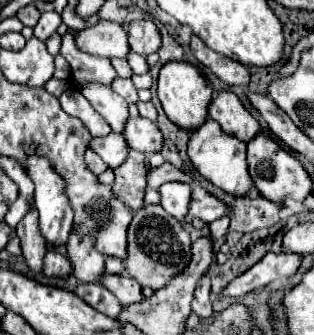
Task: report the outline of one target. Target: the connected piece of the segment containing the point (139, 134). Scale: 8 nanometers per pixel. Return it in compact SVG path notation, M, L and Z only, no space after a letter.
M130 118L122 134L132 150L142 154L154 154L162 150L162 132L148 118Z

